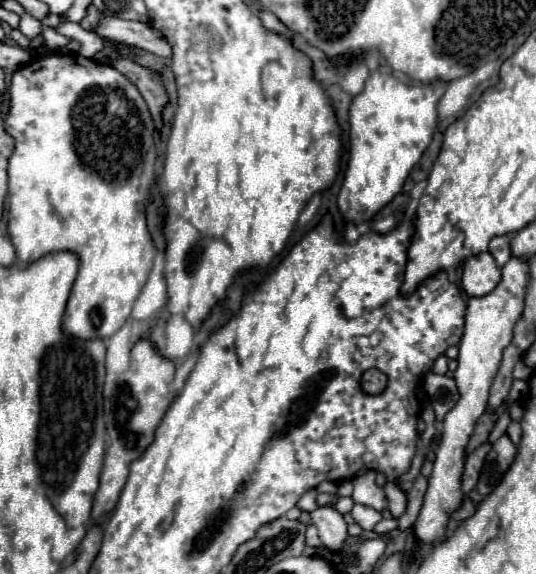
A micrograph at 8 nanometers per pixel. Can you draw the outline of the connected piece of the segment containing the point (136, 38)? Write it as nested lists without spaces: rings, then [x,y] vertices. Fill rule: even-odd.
[[[102,18],[102,26],[94,30],[98,36],[126,42],[130,46],[144,48],[156,56],[170,58],[172,56],[172,46],[164,38],[162,32],[152,28],[150,24],[144,22],[132,22],[132,20],[120,20],[120,18]]]

